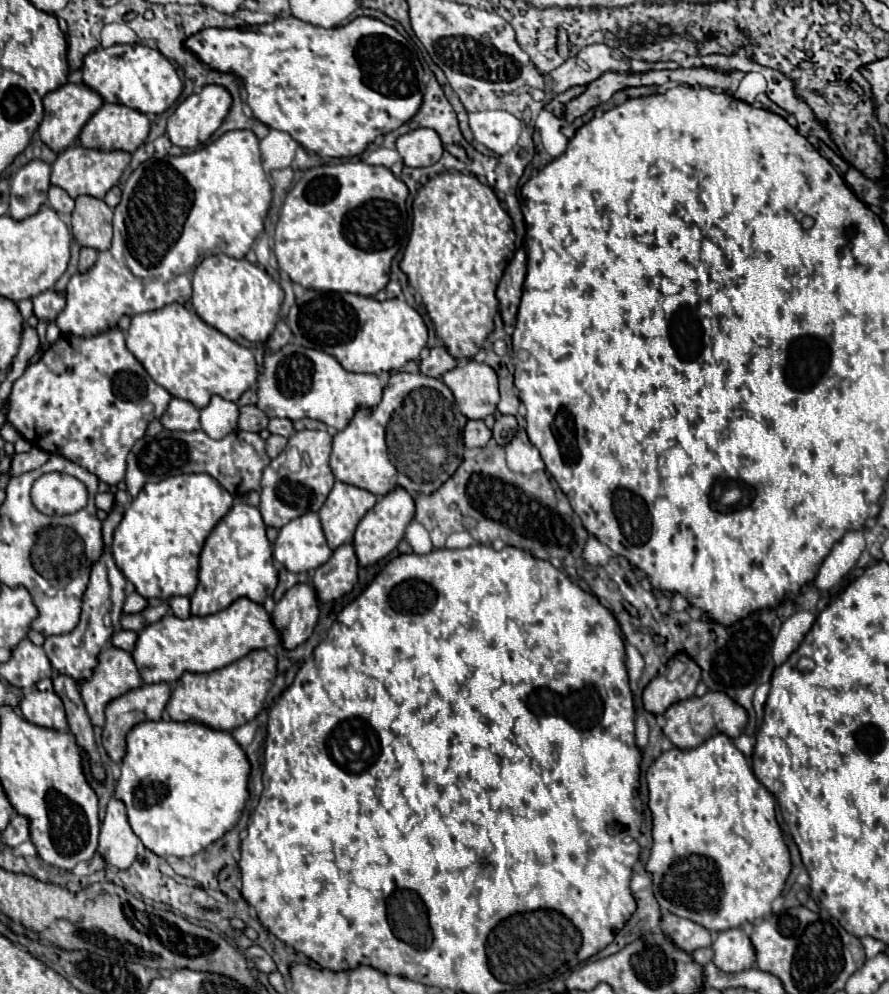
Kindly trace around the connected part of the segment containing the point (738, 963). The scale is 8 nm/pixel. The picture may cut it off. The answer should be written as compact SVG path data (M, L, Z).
M744 929L720 931L712 949L714 965L726 973L738 973L756 965L756 949Z

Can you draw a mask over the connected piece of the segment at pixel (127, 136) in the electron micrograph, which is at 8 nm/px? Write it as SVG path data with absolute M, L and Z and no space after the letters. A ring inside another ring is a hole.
M104 103L82 127L78 141L84 147L94 149L122 149L134 153L148 137L148 115L126 107Z

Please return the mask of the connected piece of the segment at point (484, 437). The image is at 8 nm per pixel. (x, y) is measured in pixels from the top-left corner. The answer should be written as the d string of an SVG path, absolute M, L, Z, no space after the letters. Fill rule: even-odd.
M468 421L464 427L464 447L466 449L486 447L490 437L492 437L492 433L484 421Z

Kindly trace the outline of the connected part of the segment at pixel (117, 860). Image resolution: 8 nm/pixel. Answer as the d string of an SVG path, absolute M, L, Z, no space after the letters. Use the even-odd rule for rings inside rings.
M112 797L106 809L106 819L100 827L100 855L108 865L114 865L116 869L128 869L138 853L138 843L140 839L128 823L124 803Z

